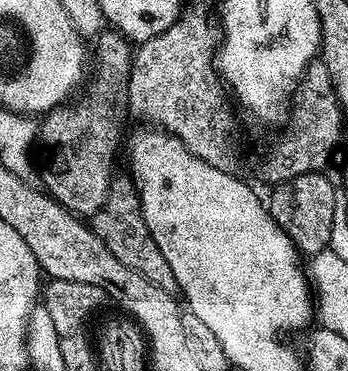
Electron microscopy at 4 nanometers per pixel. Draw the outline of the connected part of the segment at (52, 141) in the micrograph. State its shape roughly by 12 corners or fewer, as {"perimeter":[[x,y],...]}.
{"perimeter":[[103,30],[95,81],[37,128],[42,191],[76,218],[111,192],[119,120],[111,99],[132,45]]}

